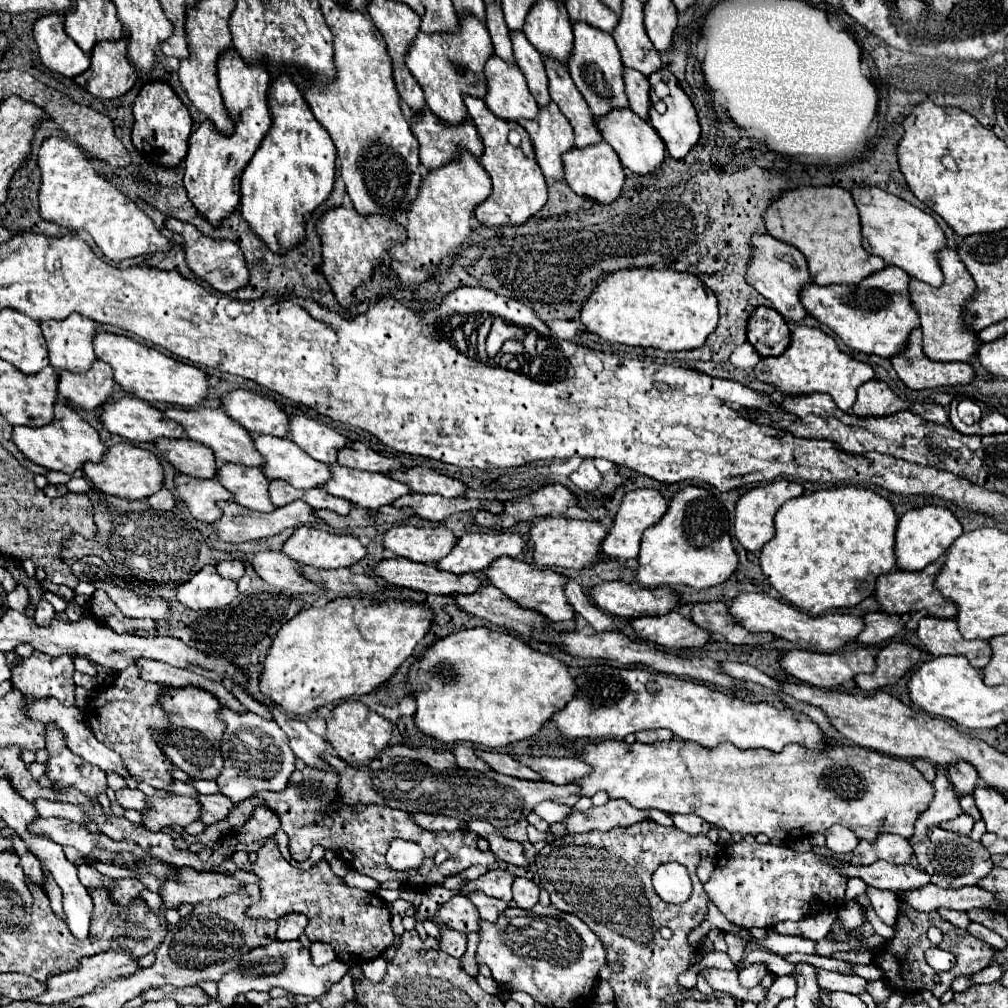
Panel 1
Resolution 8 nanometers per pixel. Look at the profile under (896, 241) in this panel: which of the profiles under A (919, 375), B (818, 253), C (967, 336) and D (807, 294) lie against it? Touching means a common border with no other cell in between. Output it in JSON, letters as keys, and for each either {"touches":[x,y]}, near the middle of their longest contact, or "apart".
{"A":"apart","B":{"touches":[861,231]},"C":{"touches":[940,270]},"D":{"touches":[899,268]}}

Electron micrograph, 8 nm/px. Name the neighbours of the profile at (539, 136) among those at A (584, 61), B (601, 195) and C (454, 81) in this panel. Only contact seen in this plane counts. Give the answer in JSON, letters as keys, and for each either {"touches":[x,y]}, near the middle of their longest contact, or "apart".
{"A":"apart","B":{"touches":[562,163]},"C":"apart"}

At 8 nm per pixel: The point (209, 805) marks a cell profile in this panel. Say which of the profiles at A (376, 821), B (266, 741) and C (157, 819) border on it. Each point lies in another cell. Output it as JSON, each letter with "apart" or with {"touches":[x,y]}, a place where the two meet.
{"A":{"touches":[223,818]},"B":{"touches":[226,796]},"C":{"touches":[200,808]}}

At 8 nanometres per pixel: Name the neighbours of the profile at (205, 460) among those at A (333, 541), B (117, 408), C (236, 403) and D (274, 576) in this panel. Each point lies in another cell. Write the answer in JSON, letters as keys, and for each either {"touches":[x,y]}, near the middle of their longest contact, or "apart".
{"A":"apart","B":{"touches":[169,438]},"C":"apart","D":"apart"}

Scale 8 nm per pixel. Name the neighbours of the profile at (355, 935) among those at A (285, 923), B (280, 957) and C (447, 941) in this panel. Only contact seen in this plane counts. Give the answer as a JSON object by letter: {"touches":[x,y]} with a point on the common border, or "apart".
{"A":{"touches":[297,913]},"B":{"touches":[343,961]},"C":"apart"}

